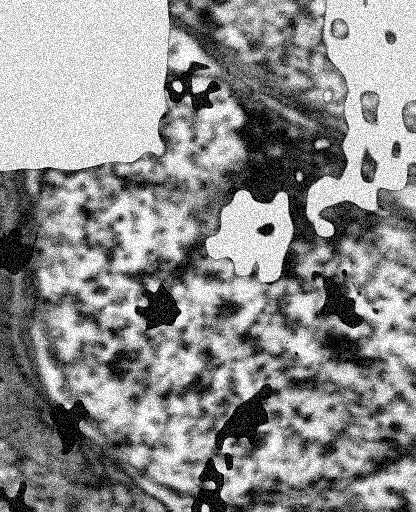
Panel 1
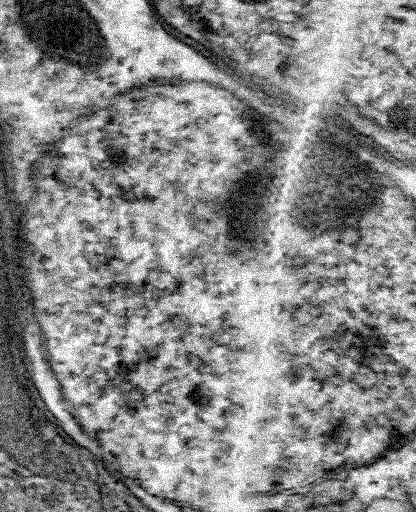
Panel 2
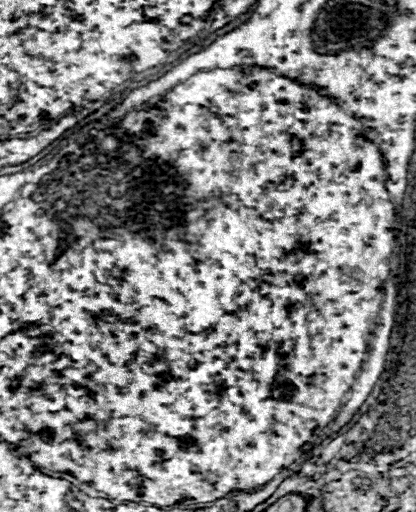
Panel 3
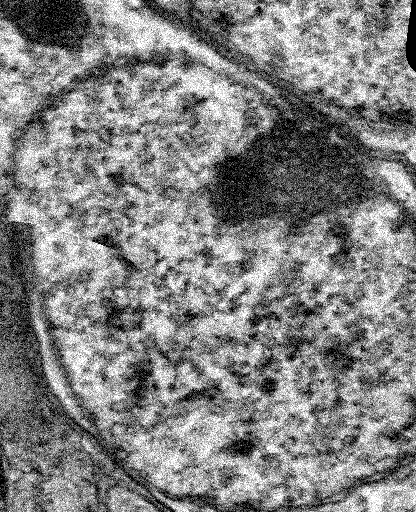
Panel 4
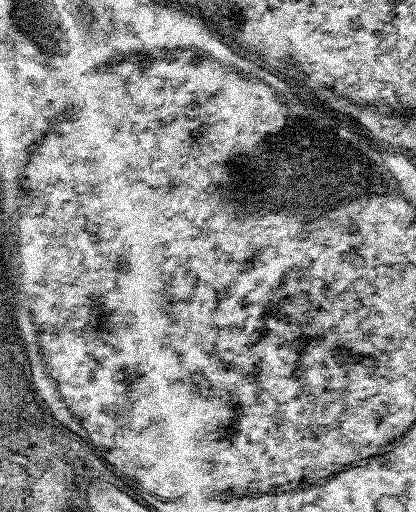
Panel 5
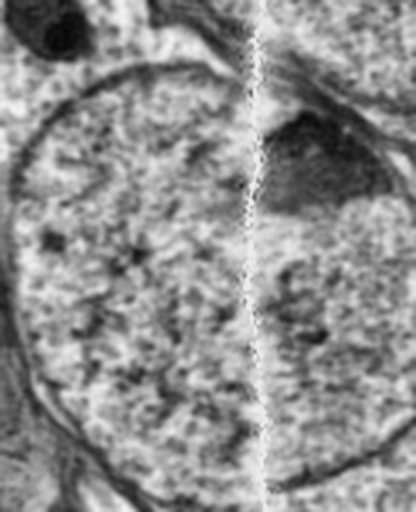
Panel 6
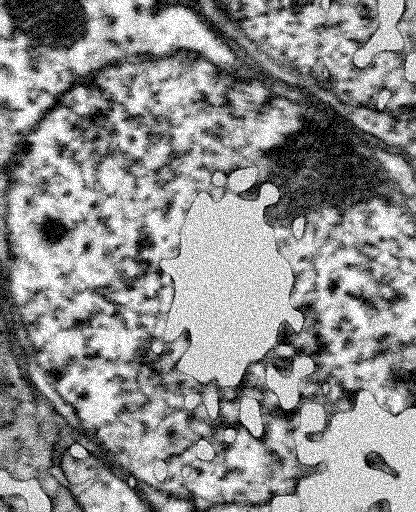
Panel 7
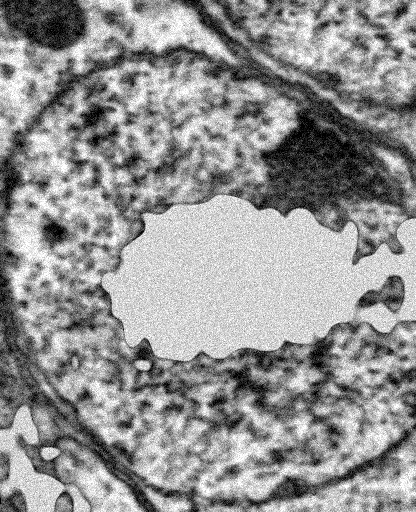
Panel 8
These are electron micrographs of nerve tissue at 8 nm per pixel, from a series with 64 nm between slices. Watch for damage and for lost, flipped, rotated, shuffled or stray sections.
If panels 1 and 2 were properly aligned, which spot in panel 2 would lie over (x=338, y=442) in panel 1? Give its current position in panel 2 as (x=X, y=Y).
(x=340, y=431)

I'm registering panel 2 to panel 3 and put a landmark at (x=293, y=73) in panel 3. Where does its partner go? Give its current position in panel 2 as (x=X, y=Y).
(x=120, y=84)

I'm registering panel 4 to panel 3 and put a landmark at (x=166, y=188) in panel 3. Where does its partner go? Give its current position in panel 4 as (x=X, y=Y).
(x=236, y=183)

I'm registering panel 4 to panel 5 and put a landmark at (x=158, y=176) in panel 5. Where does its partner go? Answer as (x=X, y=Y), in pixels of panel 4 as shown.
(x=148, y=179)

